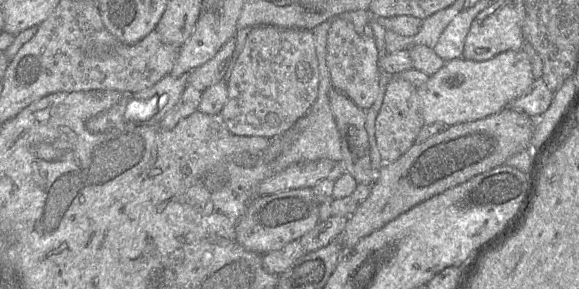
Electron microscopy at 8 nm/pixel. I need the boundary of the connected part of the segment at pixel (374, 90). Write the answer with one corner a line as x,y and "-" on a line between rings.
334,18
327,36
327,66
332,87
350,98
359,108
369,109
380,92
379,52
373,37
358,34
343,18

